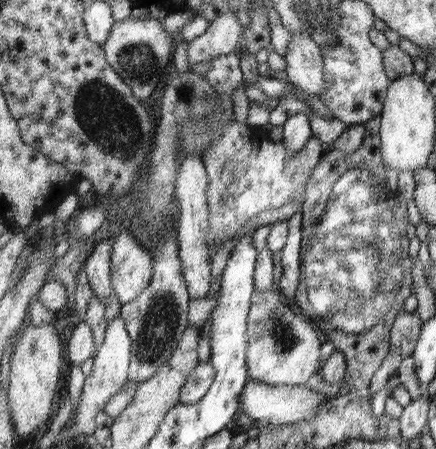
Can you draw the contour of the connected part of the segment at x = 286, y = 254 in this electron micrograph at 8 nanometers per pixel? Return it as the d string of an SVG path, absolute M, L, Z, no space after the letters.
M299 211L287 220L289 234L286 245L282 249L281 262L283 271L279 286L281 294L284 294L290 301L295 299L298 285L300 284L300 274L302 274L300 258L301 249L303 248L302 218Z

